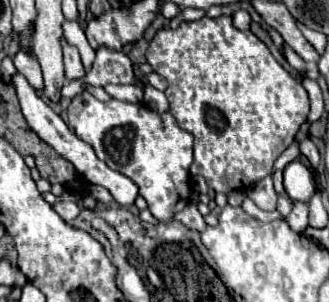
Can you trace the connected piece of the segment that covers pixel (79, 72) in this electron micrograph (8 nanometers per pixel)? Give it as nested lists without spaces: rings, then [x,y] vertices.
[[[63,39],[63,55],[65,55],[65,71],[67,71],[67,79],[83,79],[85,77],[85,67],[81,63],[79,51],[75,47],[71,47],[65,39]]]

